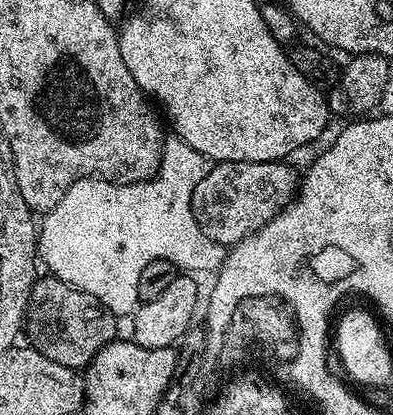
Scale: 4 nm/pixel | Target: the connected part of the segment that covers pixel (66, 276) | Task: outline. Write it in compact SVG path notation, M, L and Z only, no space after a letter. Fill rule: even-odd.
M169 134L165 136L161 151L161 168L149 180L118 184L100 178L74 179L65 193L69 196L87 196L87 208L81 206L81 210L73 212L49 211L55 216L53 224L49 230L39 230L37 234L37 242L43 242L37 244L40 263L44 267L46 264L58 280L91 294L91 298L98 298L102 306L118 318L129 318L136 313L139 307L139 274L143 274L147 262L166 260L189 274L216 273L224 265L226 245L216 244L207 238L207 234L203 234L191 206L195 186L203 182L206 171L207 157L199 154L195 146L187 146L181 136ZM63 216L67 216L69 222L63 222ZM59 226L91 226L89 258L61 260L55 254L57 248L65 244L55 238L59 236L57 232L65 232L59 230Z

